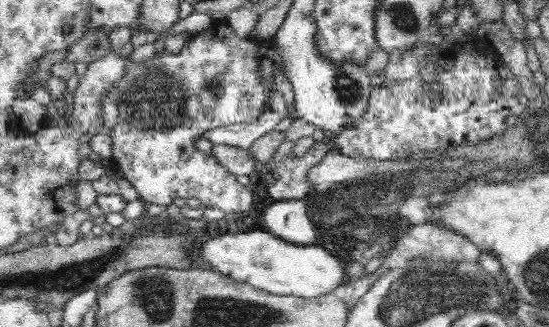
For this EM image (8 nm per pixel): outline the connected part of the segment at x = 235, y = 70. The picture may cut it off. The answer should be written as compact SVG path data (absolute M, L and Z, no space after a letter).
M216 20L213 21L212 25L205 31L200 33L192 34L190 38L184 43L180 53L171 53L162 49L154 57L150 57L147 61L132 61L130 59L124 61L124 71L122 71L122 77L114 83L110 83L110 87L106 87L106 91L102 91L102 95L98 97L98 117L97 125L95 130L104 133L110 137L112 141L112 157L110 163L118 171L122 171L124 179L127 179L139 193L139 197L144 202L157 203L168 206L174 201L174 199L188 199L190 197L196 197L199 199L205 207L215 207L221 209L224 213L238 213L241 217L244 217L252 207L254 207L254 189L252 185L242 185L238 181L238 177L230 172L219 157L213 152L204 153L196 147L196 141L200 139L204 134L213 129L228 126L237 123L252 124L270 107L270 95L272 91L276 89L276 77L280 75L280 79L286 79L287 77L287 65L283 58L283 51L277 42L278 35L272 37L269 41L258 42L248 35L247 37L240 37L238 33L230 26L228 21Z

